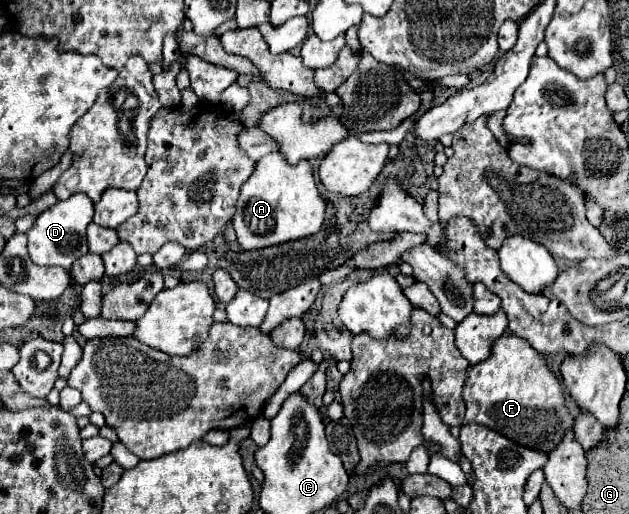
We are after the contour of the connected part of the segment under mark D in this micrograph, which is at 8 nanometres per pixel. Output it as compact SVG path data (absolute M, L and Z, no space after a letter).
M76 193L66 201L58 201L50 209L38 215L34 225L26 231L28 237L28 255L36 265L62 265L68 271L72 263L88 253L86 245L86 225L92 221L94 203L84 193Z

